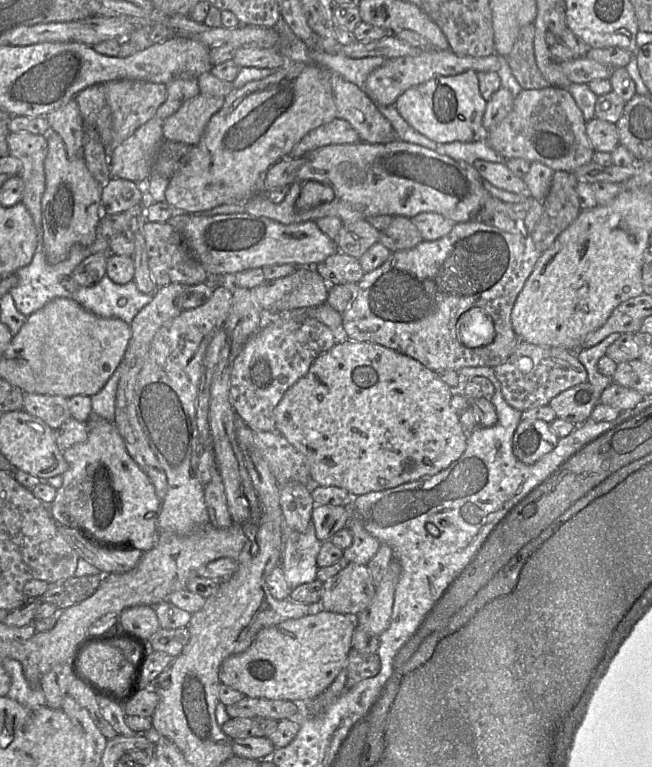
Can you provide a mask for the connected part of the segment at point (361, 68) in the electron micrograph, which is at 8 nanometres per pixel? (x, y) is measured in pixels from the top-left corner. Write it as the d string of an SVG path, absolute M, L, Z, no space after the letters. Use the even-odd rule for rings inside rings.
M320 48L312 49L314 51L309 55L311 62L326 68L330 72L339 74L364 93L366 92L366 80L370 73L388 60L382 56L353 59L341 53L327 53Z

